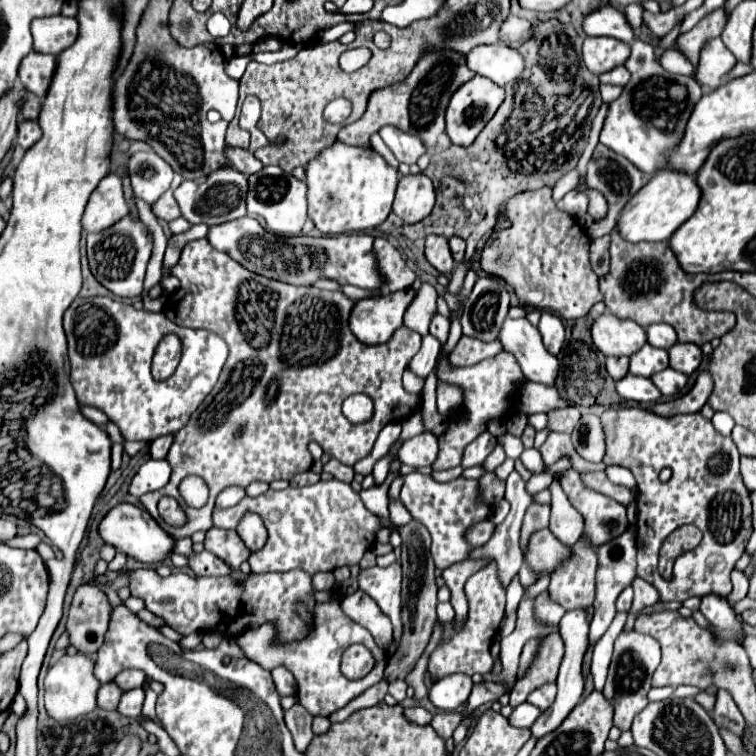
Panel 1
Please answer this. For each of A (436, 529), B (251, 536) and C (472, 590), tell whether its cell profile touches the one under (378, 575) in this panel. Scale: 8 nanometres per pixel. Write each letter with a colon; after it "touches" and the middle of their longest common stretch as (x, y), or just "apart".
A: apart
B: apart
C: apart

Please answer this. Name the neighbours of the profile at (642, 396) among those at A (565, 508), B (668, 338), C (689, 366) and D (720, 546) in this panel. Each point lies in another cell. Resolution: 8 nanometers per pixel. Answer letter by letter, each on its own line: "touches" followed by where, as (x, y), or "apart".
A: apart
B: apart
C: apart
D: touches (637, 404)

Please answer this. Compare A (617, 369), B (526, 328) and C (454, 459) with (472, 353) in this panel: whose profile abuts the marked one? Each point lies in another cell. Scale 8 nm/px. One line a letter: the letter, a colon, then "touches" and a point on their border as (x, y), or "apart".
A: apart
B: touches (501, 343)
C: touches (458, 365)

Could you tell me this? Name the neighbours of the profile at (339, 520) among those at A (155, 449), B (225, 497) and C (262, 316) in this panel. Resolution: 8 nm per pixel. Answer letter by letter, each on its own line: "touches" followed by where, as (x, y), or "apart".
A: apart
B: touches (229, 506)
C: touches (211, 515)

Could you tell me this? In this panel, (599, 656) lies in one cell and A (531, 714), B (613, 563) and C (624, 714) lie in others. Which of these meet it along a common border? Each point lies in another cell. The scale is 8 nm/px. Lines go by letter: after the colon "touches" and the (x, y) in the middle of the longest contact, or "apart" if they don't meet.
A: apart
B: touches (606, 629)
C: touches (610, 661)

